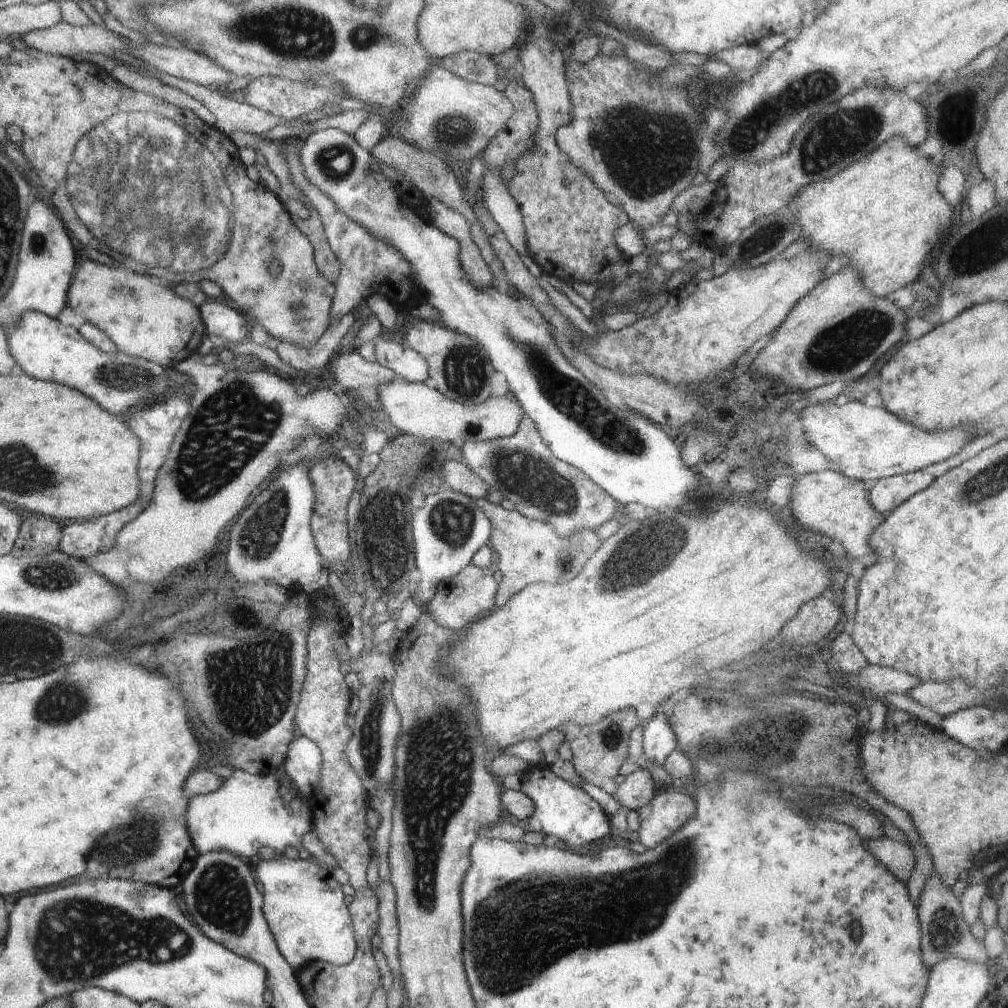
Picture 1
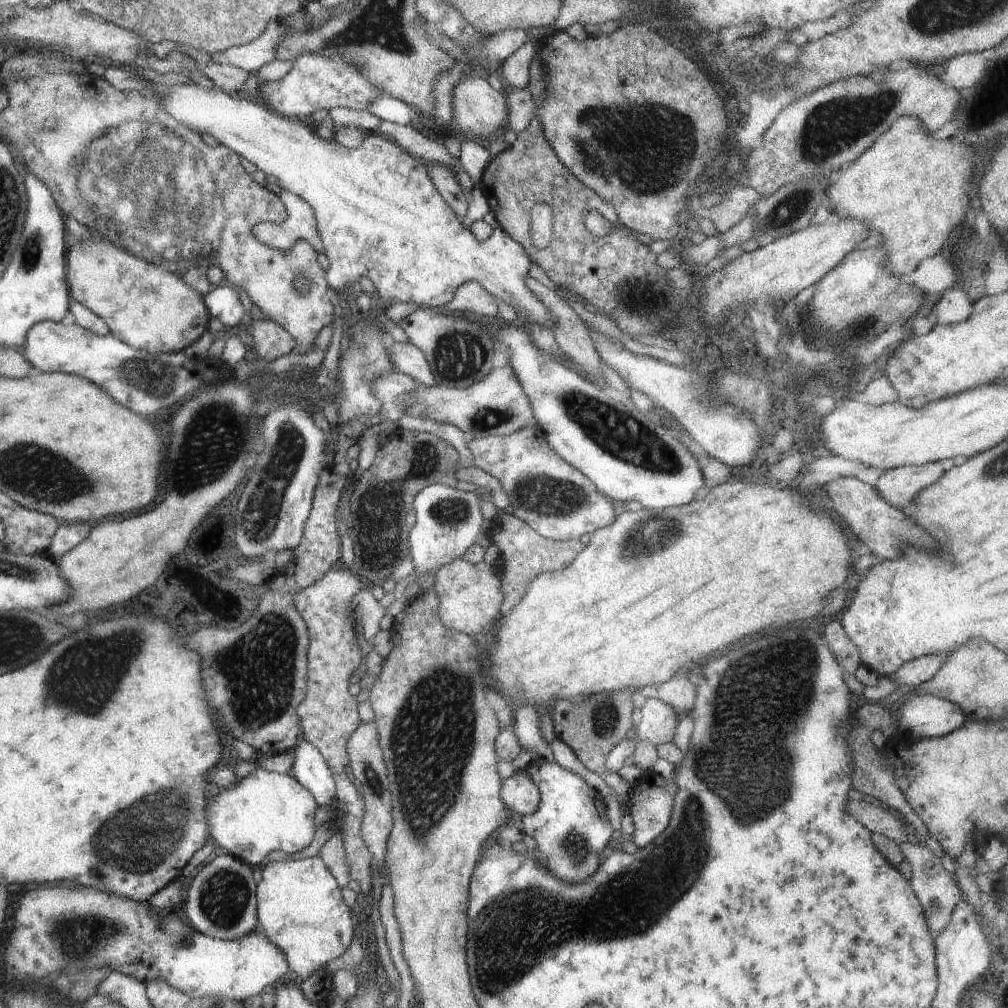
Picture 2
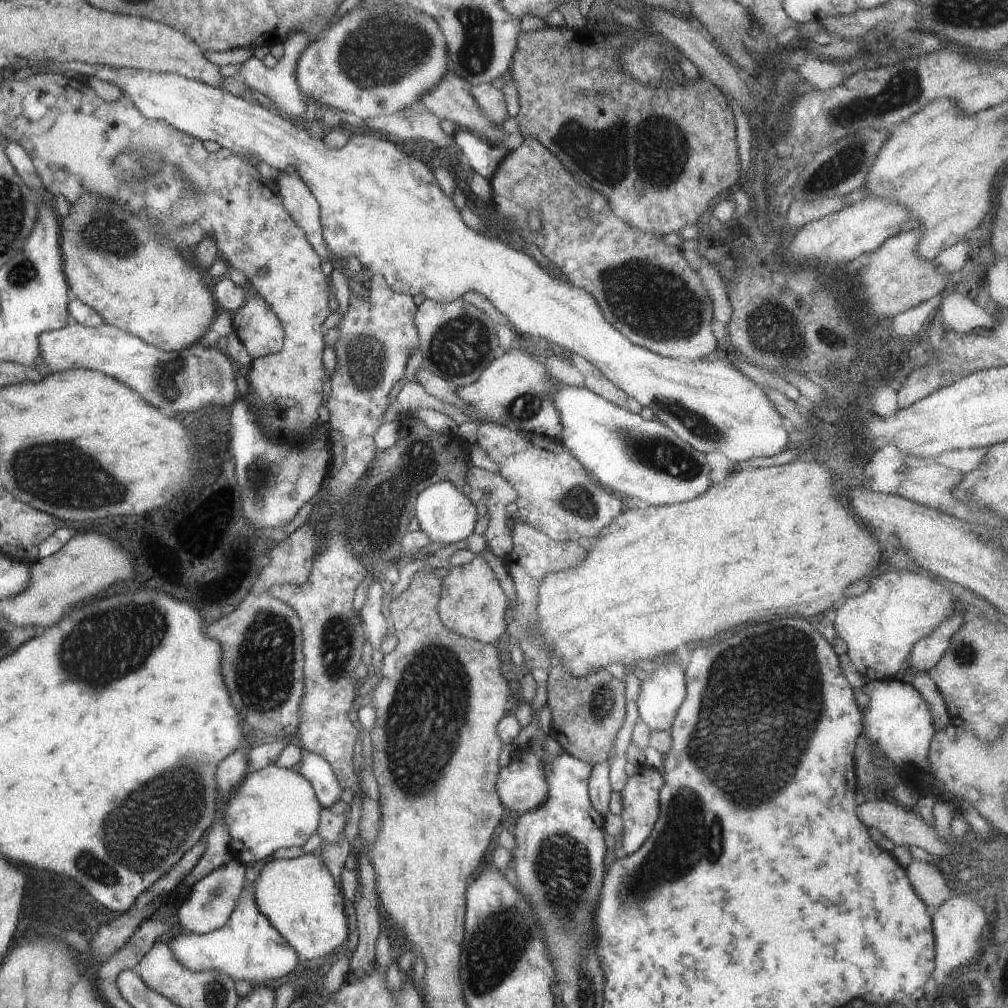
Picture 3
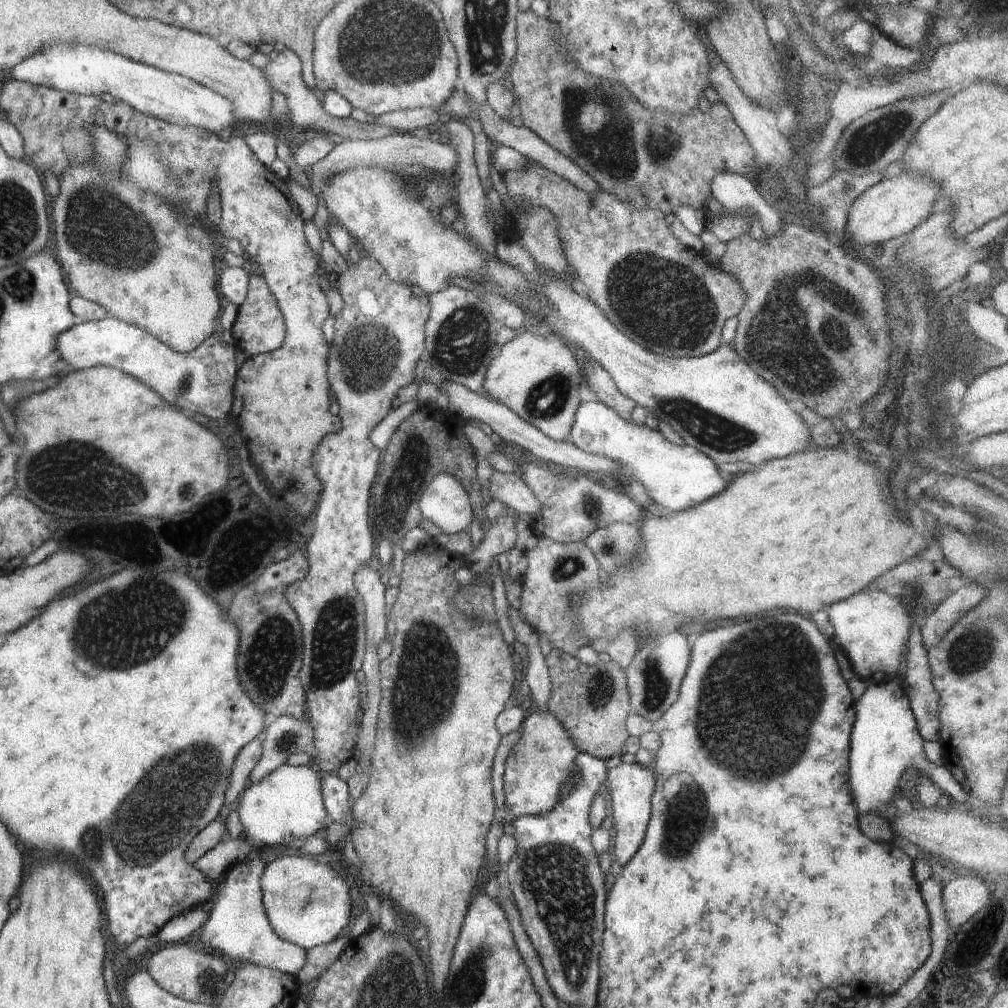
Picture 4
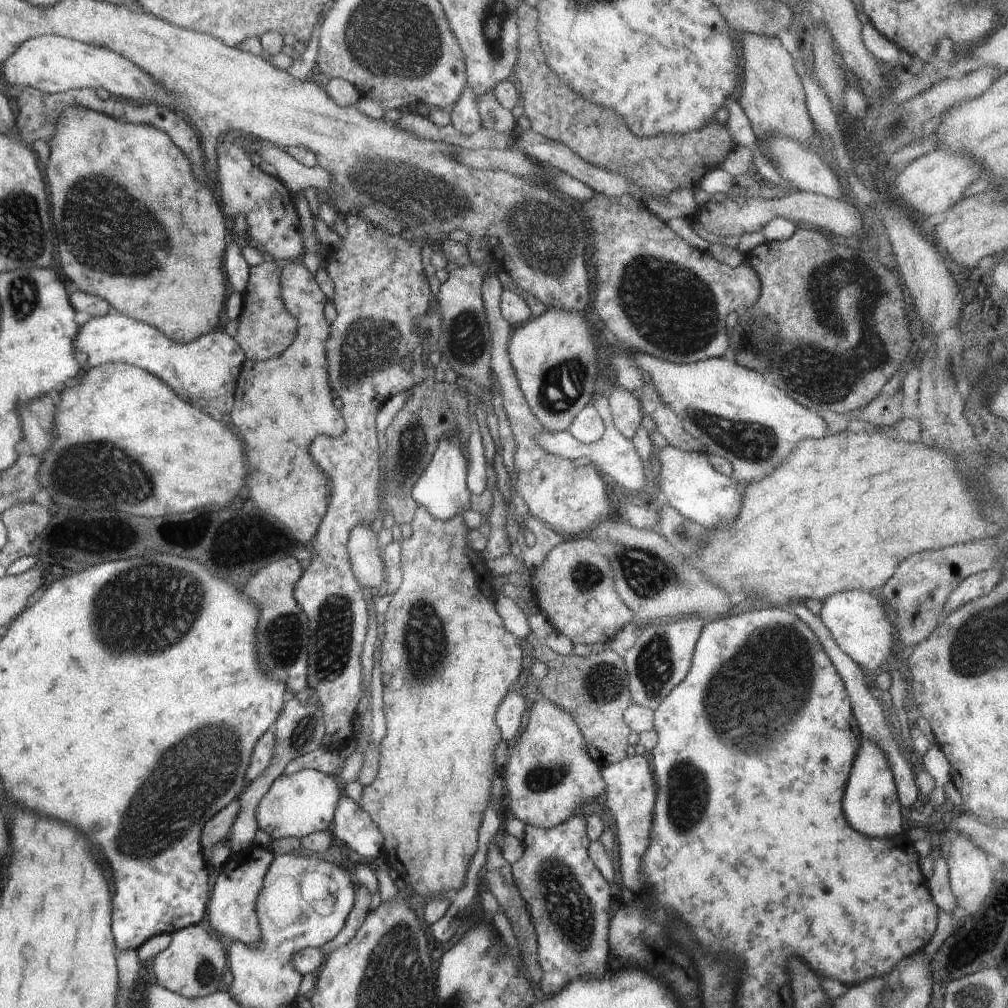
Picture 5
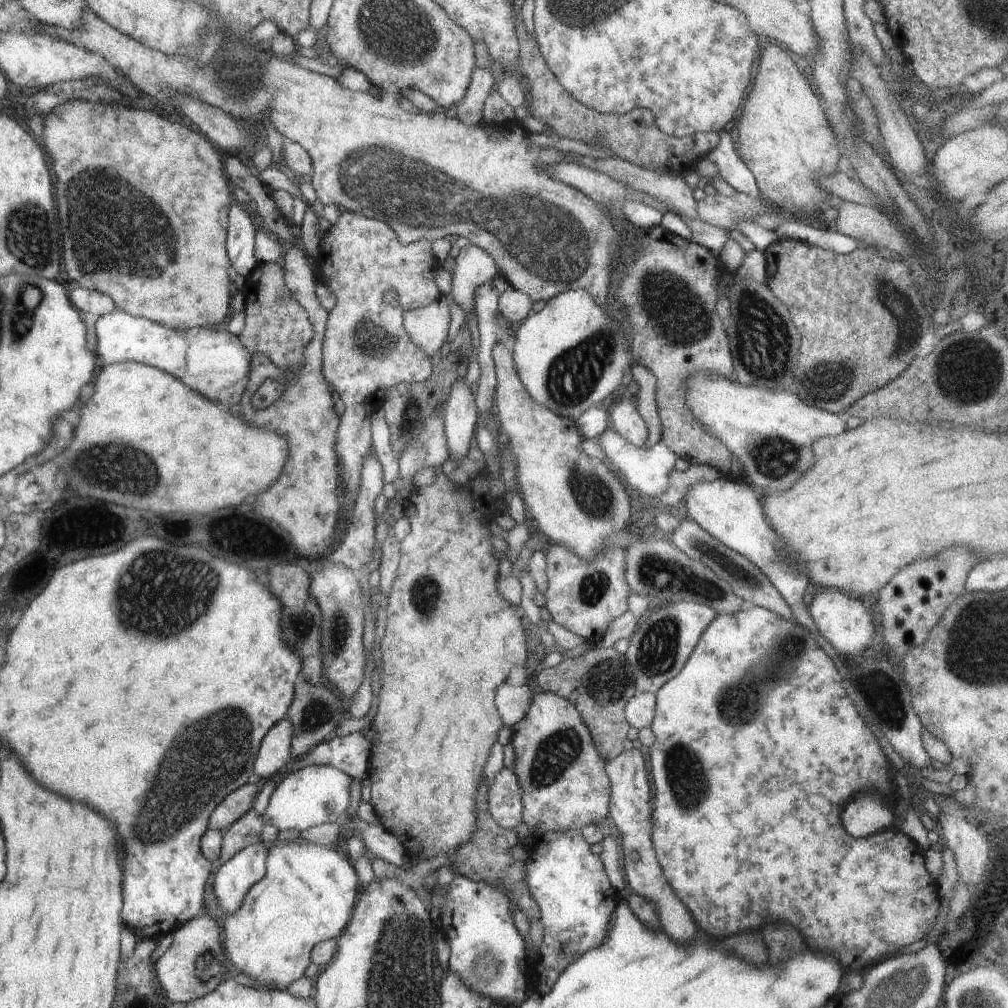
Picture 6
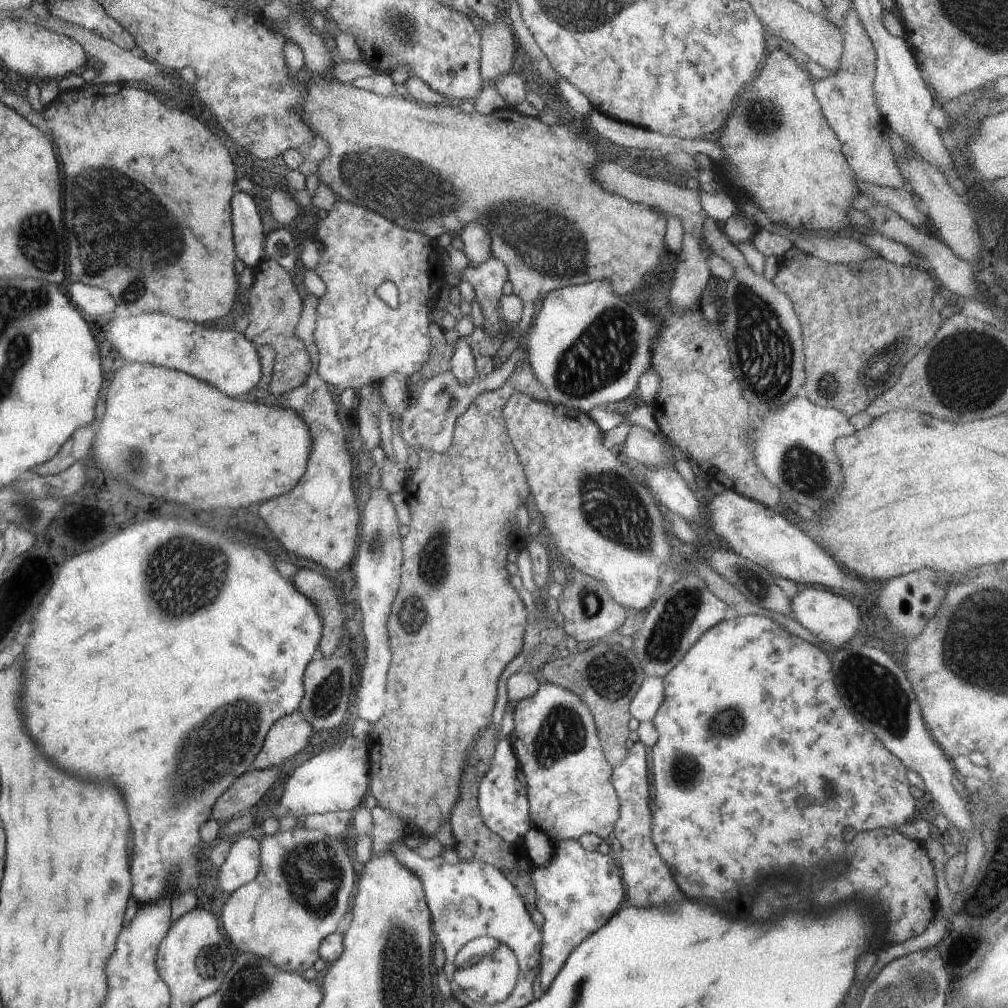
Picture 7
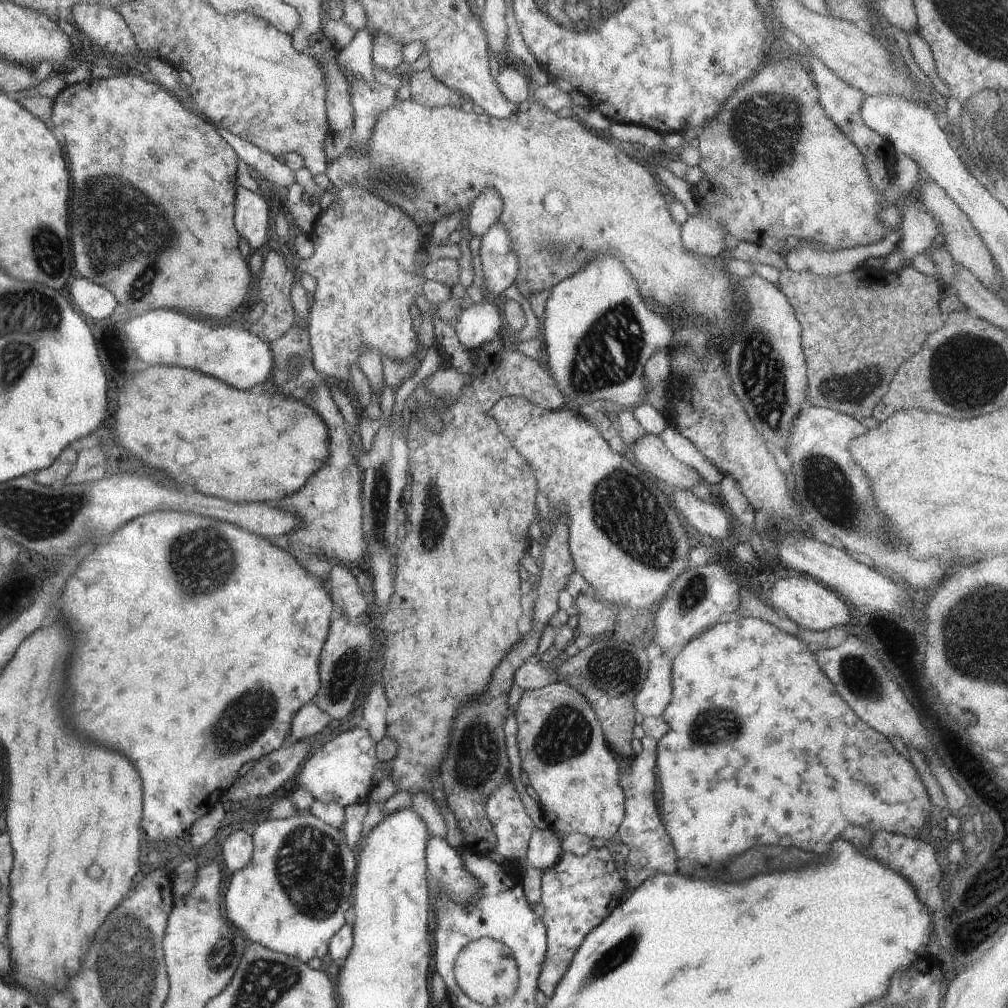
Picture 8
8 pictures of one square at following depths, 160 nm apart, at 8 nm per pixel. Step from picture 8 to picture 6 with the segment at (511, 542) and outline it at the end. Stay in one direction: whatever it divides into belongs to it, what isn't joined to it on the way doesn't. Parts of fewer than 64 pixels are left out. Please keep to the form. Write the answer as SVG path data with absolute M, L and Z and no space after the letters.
M440 466L434 467L436 468L436 481L431 484L430 486L424 487L414 487L412 492L408 495L408 498L404 504L402 504L405 508L405 516L408 517L411 526L411 532L407 535L400 545L400 564L398 566L397 572L398 576L396 576L396 582L393 583L391 592L388 597L388 604L386 605L387 610L387 625L385 629L384 637L381 640L381 651L382 651L382 664L381 664L381 673L379 675L381 688L378 694L379 698L379 706L377 715L373 718L372 721L372 728L378 733L378 741L373 742L373 747L371 750L371 757L370 757L370 766L369 766L369 779L372 782L371 788L371 798L369 803L372 805L375 814L379 817L381 825L388 829L391 833L396 834L399 838L399 841L402 843L402 846L405 850L405 853L410 856L412 859L416 860L416 864L420 860L418 855L419 854L426 854L427 858L434 858L438 856L440 852L446 852L449 854L449 857L452 858L452 853L456 853L457 849L461 847L464 843L467 843L469 839L472 838L474 831L476 830L476 793L478 792L479 786L483 782L483 770L486 766L486 761L490 758L490 750L492 750L492 745L494 742L497 741L498 732L503 727L502 719L500 718L499 712L497 711L496 706L494 706L494 692L497 691L498 686L502 683L506 682L506 678L508 678L508 674L510 674L510 670L514 668L514 666L523 666L523 667L533 667L535 665L536 660L536 652L535 648L533 648L533 640L532 634L529 631L529 627L527 621L524 618L523 612L521 611L520 607L516 607L512 604L508 604L500 594L498 594L498 590L496 590L496 580L498 580L498 560L496 558L492 558L492 544L490 544L490 531L488 526L484 524L484 520L486 520L486 514L488 514L488 508L486 508L486 498L482 496L484 492L478 492L478 490L486 490L488 488L489 482L489 473L484 472L477 476L475 479L472 479L467 484L458 485L453 483L446 477L446 472L448 470L448 466Z

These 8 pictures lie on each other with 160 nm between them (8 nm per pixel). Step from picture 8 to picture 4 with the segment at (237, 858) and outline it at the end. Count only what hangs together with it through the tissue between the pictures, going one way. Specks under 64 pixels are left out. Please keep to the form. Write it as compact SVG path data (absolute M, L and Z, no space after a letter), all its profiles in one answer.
M265 860L238 863L215 883L214 904L207 923L200 934L197 948L212 950L232 962L232 966L254 963L280 973L295 975L307 961L307 950L280 938L269 923L263 905L261 878L266 866Z

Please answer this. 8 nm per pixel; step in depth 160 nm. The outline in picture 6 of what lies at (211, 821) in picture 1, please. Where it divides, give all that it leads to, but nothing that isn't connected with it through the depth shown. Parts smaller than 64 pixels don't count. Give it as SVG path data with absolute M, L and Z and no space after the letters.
M310 765L298 769L278 784L263 815L264 825L272 825L280 830L298 830L336 823L349 809L351 776L330 765Z

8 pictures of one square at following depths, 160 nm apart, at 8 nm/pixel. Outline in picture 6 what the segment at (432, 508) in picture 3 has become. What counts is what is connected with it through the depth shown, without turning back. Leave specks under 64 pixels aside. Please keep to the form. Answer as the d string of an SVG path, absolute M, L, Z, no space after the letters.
M472 378L460 379L453 384L449 399L445 402L444 430L449 450L451 467L457 460L462 460L470 448L470 440L474 436L477 423L475 395L470 391Z

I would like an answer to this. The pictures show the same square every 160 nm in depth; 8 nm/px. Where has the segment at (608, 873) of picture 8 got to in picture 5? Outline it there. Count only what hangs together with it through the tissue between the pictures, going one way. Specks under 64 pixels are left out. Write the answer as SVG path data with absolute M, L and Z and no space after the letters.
M580 810L552 828L545 829L526 825L522 840L525 849L522 858L511 864L511 873L518 892L525 900L537 936L537 955L543 972L540 988L546 994L558 994L568 983L583 977L600 978L608 971L609 946L608 915L613 896L610 885L588 855L590 840L587 835L587 822Z

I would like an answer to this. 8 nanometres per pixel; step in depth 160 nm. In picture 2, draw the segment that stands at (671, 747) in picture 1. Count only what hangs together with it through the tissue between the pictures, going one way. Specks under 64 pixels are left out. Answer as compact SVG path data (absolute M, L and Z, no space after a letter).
M647 698L641 714L640 723L633 731L635 737L655 747L672 743L678 723L675 709L661 700Z

